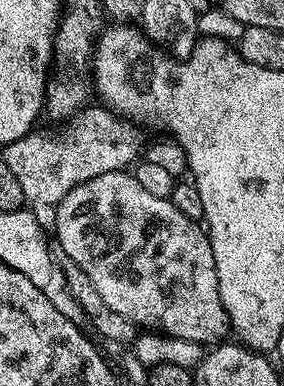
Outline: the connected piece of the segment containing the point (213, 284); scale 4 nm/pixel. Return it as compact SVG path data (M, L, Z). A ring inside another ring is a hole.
M123 170L100 174L100 178L92 178L80 186L76 186L56 205L56 212L58 212L58 225L55 226L54 232L58 235L58 244L62 247L63 254L67 256L65 259L69 263L75 264L84 274L88 274L88 282L92 282L92 286L96 286L96 294L100 294L100 298L104 298L108 310L116 310L116 314L120 314L120 318L128 318L130 323L137 325L139 329L153 330L158 334L184 338L203 346L214 346L227 339L228 333L231 331L230 319L220 302L220 286L216 278L216 258L212 254L207 229L199 221L192 220L181 213L173 205L171 199L154 197L148 190L140 187L140 182L136 182L136 178L129 171Z

